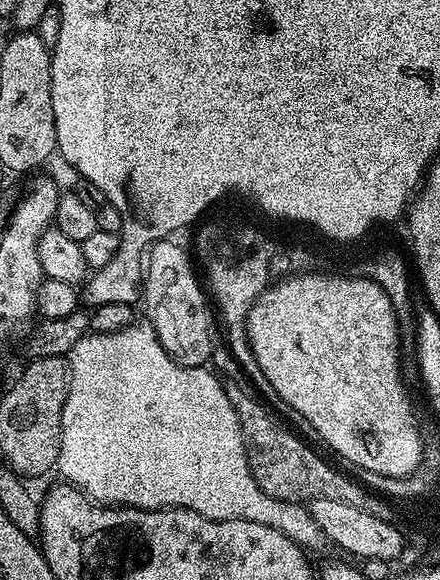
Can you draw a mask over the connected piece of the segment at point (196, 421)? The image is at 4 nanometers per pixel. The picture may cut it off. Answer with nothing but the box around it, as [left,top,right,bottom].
[57,320,329,551]

